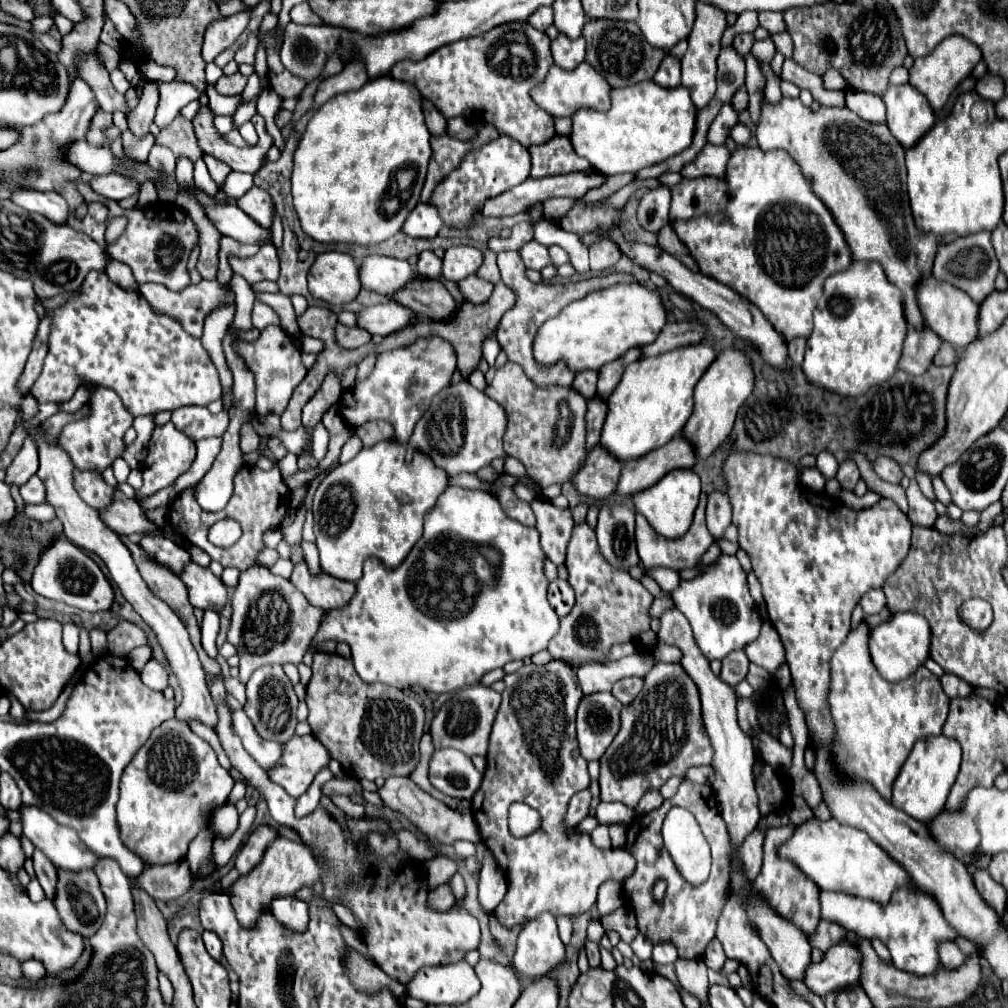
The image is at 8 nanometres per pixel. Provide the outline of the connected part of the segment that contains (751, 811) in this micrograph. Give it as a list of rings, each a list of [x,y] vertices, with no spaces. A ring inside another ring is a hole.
[[[667,610],[661,614],[659,618],[661,628],[657,632],[657,636],[671,644],[677,646],[683,652],[681,658],[681,666],[685,668],[685,672],[689,672],[689,676],[695,680],[699,692],[701,692],[701,704],[703,704],[703,722],[705,728],[709,732],[711,744],[715,748],[715,758],[713,758],[713,768],[717,772],[715,782],[713,782],[713,794],[717,798],[719,804],[719,812],[727,824],[729,836],[731,836],[731,852],[733,848],[737,848],[737,844],[741,844],[741,840],[745,840],[745,836],[749,832],[753,832],[753,828],[759,824],[761,820],[761,812],[757,808],[757,792],[755,792],[755,782],[753,782],[753,762],[755,762],[755,752],[751,746],[751,740],[741,732],[739,724],[737,724],[737,704],[735,704],[735,690],[725,684],[719,676],[715,676],[709,668],[709,660],[705,660],[703,652],[699,650],[699,646],[695,644],[693,632],[689,628],[689,622],[685,620],[685,616],[681,616],[681,612],[677,610]]]

